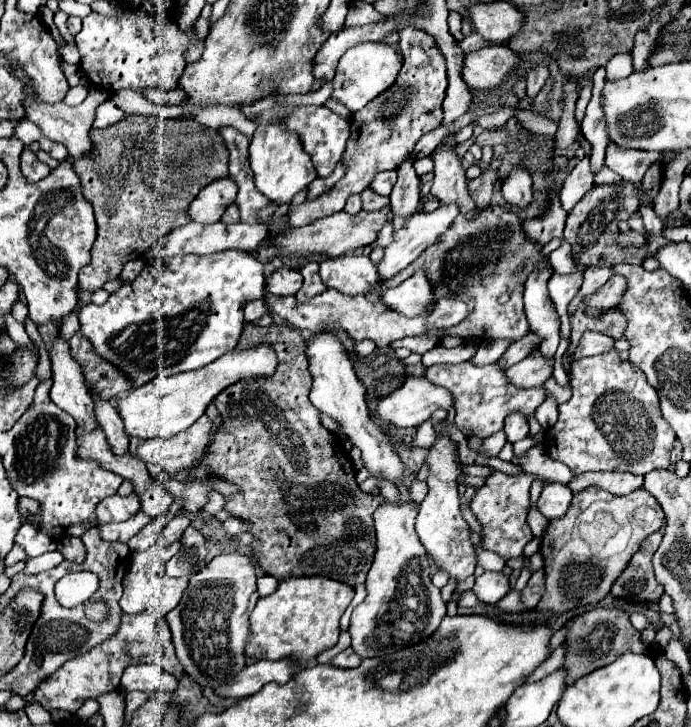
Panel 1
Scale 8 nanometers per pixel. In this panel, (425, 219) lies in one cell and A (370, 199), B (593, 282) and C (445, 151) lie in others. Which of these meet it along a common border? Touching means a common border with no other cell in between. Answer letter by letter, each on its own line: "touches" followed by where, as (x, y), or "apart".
A: apart
B: apart
C: touches (453, 204)

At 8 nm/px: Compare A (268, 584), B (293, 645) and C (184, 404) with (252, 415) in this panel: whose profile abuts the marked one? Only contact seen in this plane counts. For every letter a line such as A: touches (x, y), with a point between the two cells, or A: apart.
A: touches (273, 576)
B: touches (319, 575)
C: touches (256, 377)

